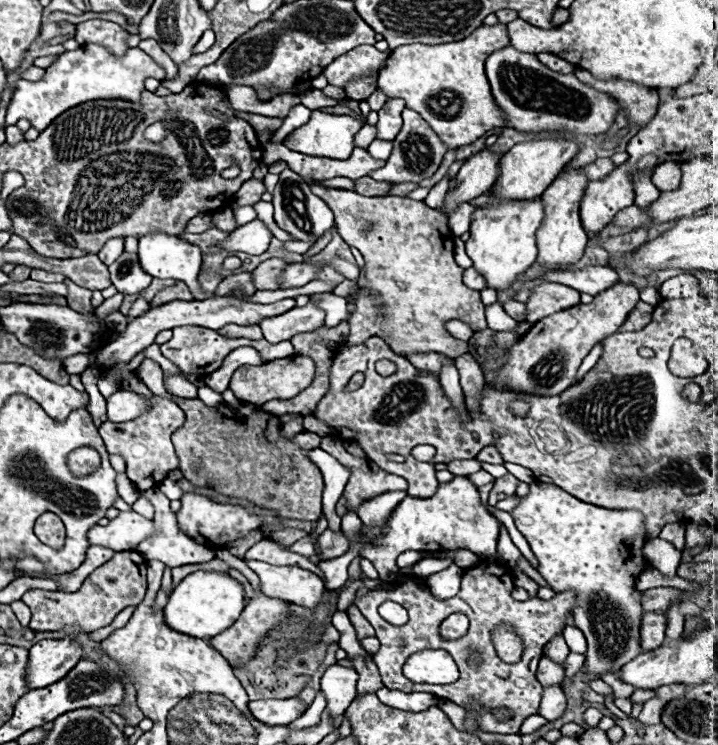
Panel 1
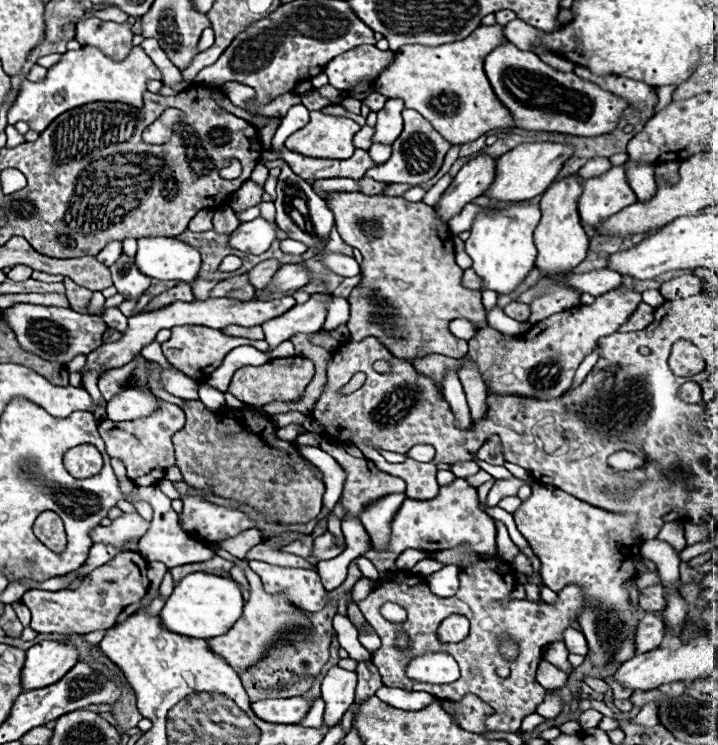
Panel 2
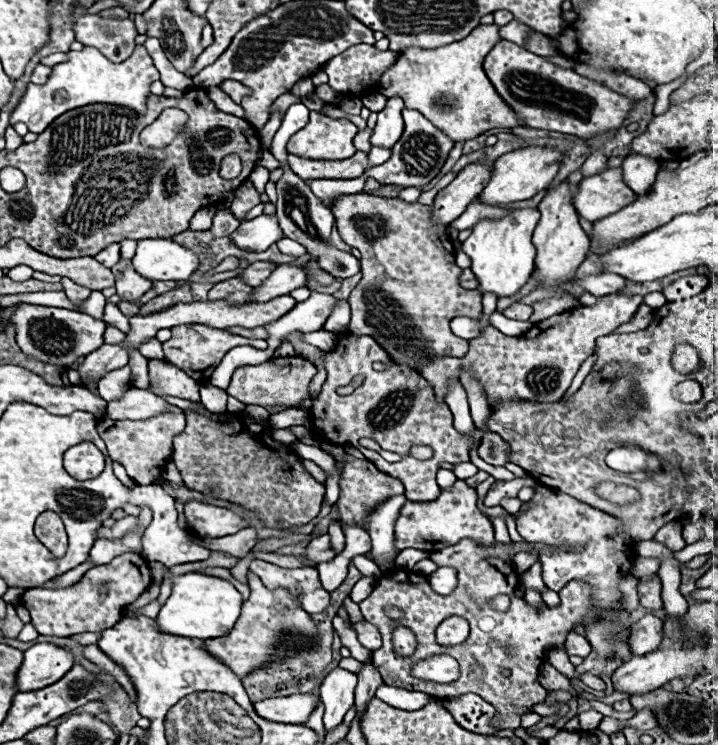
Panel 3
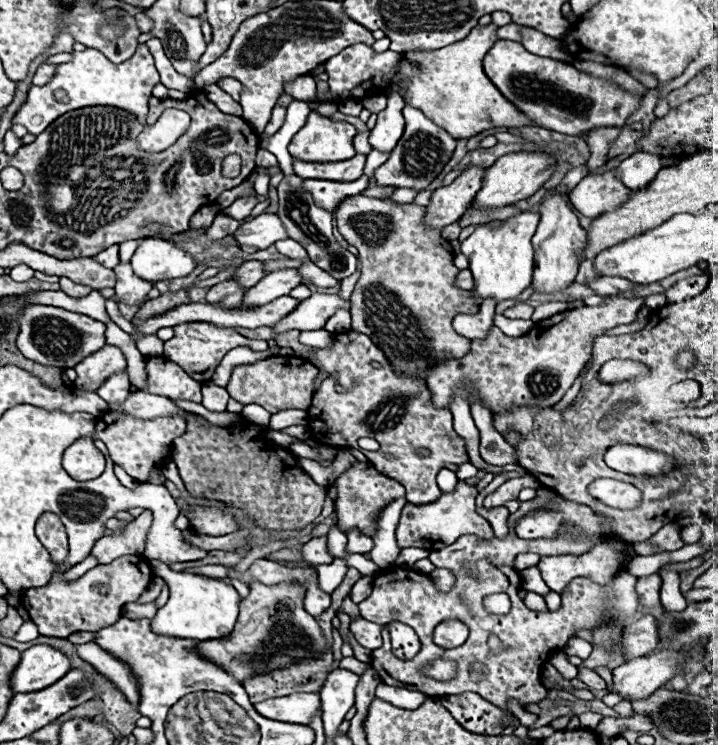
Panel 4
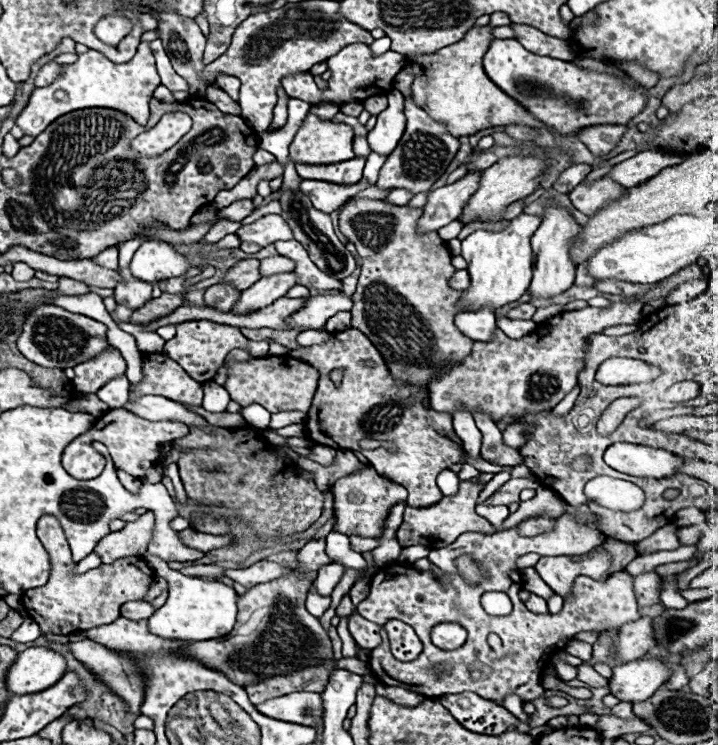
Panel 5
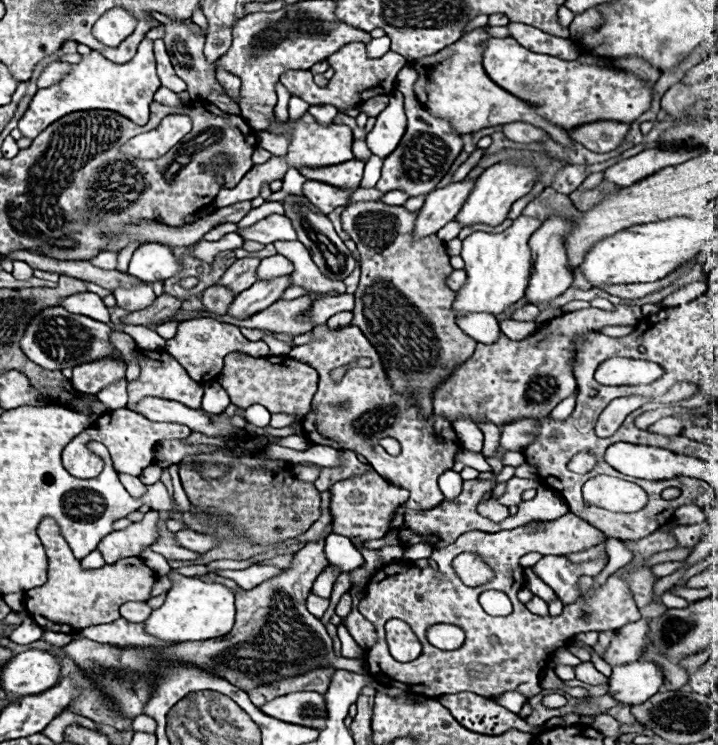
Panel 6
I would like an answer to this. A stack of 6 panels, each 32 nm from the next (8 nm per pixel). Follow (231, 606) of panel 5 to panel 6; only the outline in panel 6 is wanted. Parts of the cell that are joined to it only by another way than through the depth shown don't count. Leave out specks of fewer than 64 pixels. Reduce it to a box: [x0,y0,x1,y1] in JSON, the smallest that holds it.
[140,546,236,644]

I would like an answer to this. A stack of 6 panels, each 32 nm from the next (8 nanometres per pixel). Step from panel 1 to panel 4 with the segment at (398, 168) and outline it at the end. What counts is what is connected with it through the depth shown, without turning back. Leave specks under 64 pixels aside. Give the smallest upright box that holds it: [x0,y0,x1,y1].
[376,104,458,192]

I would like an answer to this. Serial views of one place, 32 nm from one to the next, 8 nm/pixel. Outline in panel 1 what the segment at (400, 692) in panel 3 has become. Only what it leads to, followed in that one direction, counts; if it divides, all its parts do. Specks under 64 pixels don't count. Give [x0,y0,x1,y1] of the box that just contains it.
[378,688,438,712]

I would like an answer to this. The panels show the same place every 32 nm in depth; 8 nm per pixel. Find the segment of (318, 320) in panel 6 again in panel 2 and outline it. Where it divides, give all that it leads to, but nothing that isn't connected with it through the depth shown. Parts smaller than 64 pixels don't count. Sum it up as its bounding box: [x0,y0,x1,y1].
[262,294,330,348]

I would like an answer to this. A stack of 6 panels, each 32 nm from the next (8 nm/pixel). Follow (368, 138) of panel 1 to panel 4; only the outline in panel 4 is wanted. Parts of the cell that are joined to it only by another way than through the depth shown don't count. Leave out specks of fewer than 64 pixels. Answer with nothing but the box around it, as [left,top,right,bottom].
[354,130,372,156]

